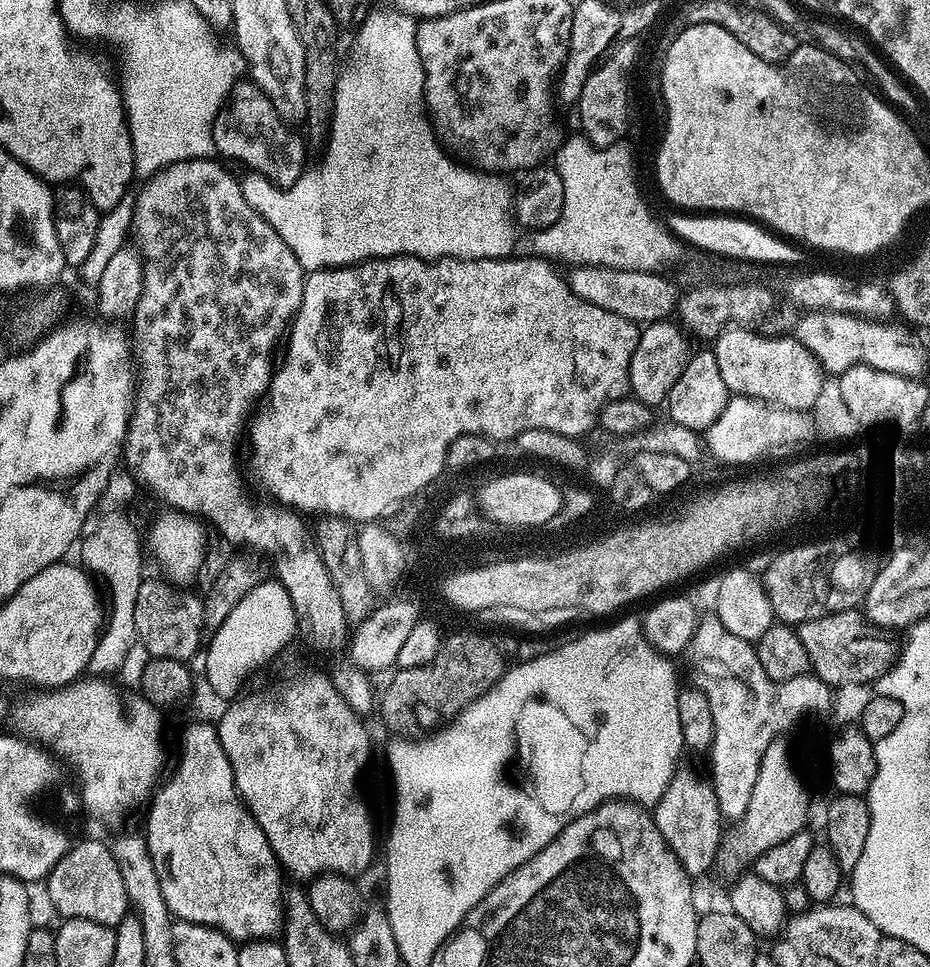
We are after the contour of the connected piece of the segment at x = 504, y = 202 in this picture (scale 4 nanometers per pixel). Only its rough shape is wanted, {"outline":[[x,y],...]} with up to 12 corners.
{"outline":[[417,20],[359,21],[324,161],[246,202],[305,273],[503,260],[503,175],[424,121]]}

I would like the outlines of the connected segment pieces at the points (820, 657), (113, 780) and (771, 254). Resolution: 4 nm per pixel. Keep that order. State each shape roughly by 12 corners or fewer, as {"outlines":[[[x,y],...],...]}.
{"outlines":[[[863,611],[799,625],[811,675],[871,685],[894,648]],[[104,678],[30,697],[17,729],[71,765],[83,807],[143,805],[161,713]],[[669,214],[666,226],[709,255],[798,264],[799,245],[734,214]]]}

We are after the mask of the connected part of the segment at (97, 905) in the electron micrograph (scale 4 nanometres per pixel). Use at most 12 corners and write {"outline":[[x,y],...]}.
{"outline":[[82,840],[48,873],[64,920],[115,928],[130,912],[105,841]]}

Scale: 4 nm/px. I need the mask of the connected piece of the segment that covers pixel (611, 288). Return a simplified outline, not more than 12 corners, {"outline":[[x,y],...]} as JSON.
{"outline":[[569,267],[578,298],[637,326],[669,319],[678,289],[659,271]]}

